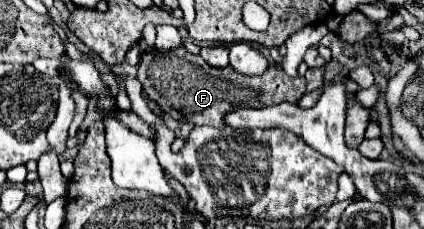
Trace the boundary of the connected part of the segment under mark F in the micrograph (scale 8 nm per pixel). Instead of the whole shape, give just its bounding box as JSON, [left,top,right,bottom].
[136,46,306,128]

